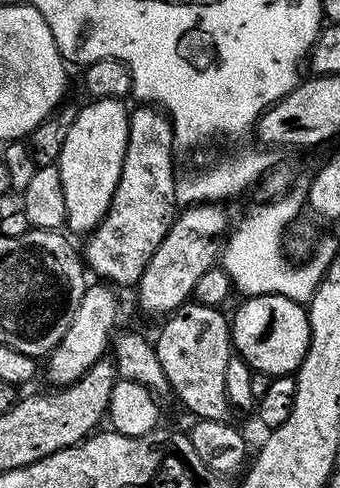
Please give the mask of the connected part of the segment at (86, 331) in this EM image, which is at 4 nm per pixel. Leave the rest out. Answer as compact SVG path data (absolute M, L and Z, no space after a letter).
M89 284L85 288L82 303L78 303L78 311L74 311L74 319L70 319L70 327L66 327L66 335L58 343L56 350L46 358L48 377L53 381L51 383L53 386L71 385L109 352L110 340L117 328L115 327L116 312L120 309L120 301L116 298L117 290L111 284L96 284L100 285Z

